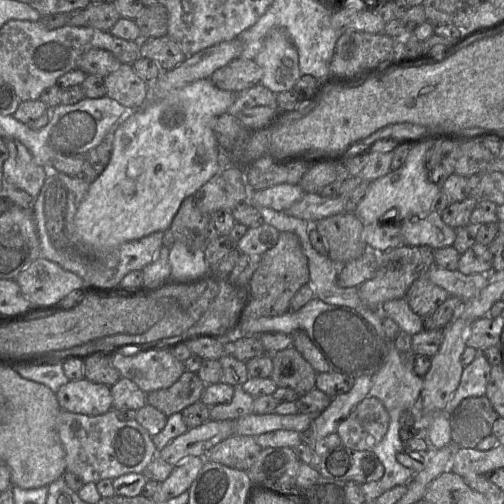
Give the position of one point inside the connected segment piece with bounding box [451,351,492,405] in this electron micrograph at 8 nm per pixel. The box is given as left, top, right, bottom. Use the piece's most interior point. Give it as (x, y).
(475, 377)

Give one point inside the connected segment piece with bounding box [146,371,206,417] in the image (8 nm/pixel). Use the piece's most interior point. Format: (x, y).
(188, 389)

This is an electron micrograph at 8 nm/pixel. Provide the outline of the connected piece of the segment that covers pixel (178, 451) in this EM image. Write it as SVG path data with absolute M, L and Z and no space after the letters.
M209 420L176 437L162 450L158 451L157 456L172 466L190 456L205 458L206 453L212 447L233 435L235 435L235 421Z

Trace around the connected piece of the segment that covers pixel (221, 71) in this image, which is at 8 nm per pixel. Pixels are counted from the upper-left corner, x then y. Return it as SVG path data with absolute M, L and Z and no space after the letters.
M238 57L217 69L210 80L222 90L238 93L260 84L262 77L263 70L254 59Z

